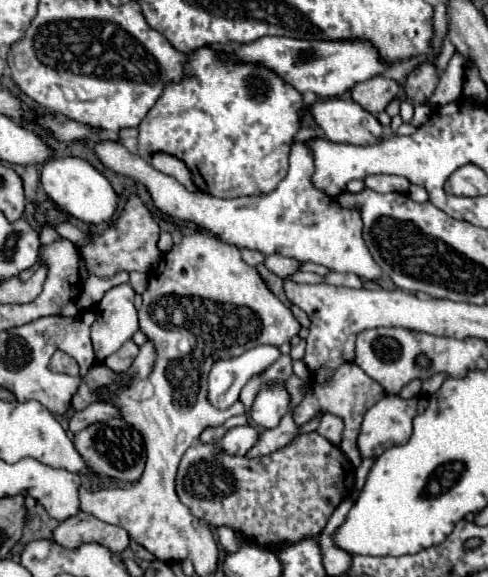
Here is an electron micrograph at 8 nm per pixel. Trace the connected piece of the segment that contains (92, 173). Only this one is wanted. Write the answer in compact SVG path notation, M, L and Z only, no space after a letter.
M62 156L62 158L46 160L40 170L40 184L54 204L58 204L64 212L88 224L108 222L114 216L116 206L118 206L116 204L118 198L110 182L90 162L76 156Z

